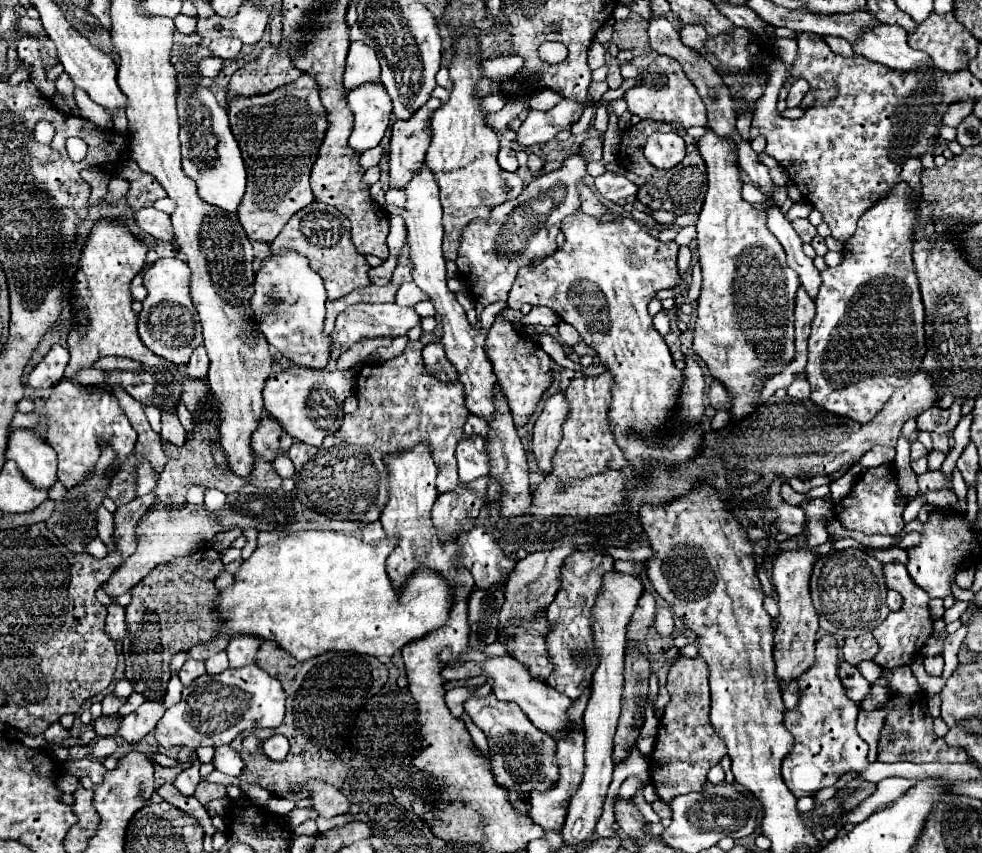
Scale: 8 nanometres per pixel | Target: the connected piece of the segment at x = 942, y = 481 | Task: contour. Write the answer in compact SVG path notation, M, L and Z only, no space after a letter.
M935 470L935 472L925 472L919 478L919 490L953 490L951 486L951 476L945 476L943 470Z

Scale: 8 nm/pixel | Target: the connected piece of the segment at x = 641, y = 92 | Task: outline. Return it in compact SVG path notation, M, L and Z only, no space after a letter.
M657 76L657 78L665 78L665 84L661 88L641 80L639 86L629 88L629 92L625 92L625 102L631 110L631 114L637 114L639 118L649 118L649 120L657 120L657 122L667 122L673 126L705 126L707 124L707 110L703 100L699 98L695 86L691 84L691 80L687 76Z

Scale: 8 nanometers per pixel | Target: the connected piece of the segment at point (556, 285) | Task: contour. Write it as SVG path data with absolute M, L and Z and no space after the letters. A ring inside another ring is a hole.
M583 212L577 216L569 216L563 220L561 230L565 234L565 244L555 250L551 256L543 258L539 264L531 264L517 272L515 284L509 292L509 308L519 310L523 304L531 306L547 306L551 308L563 322L577 328L587 346L591 346L601 364L613 374L613 400L609 406L609 426L613 436L617 438L619 448L623 450L627 462L633 468L636 478L649 478L653 470L669 472L675 466L693 462L697 458L699 446L703 442L701 426L685 426L681 436L673 430L675 410L677 410L677 394L683 386L683 372L675 368L671 352L663 342L663 336L653 328L653 320L647 314L649 302L655 298L659 290L677 286L677 242L663 244L653 238L639 222L613 214L611 222L595 220Z

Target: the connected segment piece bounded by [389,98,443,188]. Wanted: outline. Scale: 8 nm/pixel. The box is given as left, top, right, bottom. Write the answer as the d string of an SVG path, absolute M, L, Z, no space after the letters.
M429 98L429 102L413 114L413 120L397 120L393 124L391 134L391 150L389 150L389 186L405 188L405 184L413 178L413 172L423 164L425 152L431 144L431 116L437 108L441 108L439 98Z

